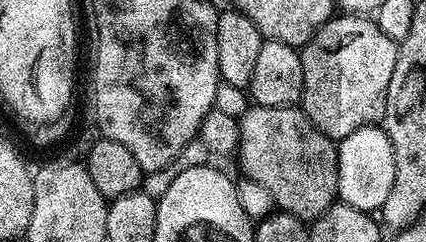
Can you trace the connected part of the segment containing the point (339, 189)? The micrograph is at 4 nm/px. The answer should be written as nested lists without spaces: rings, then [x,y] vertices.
[[[383,125],[363,126],[350,132],[350,136],[339,139],[336,159],[338,160],[336,192],[339,201],[359,210],[379,211],[380,207],[386,204],[386,196],[390,196],[390,188],[394,188],[396,183],[394,148]]]

